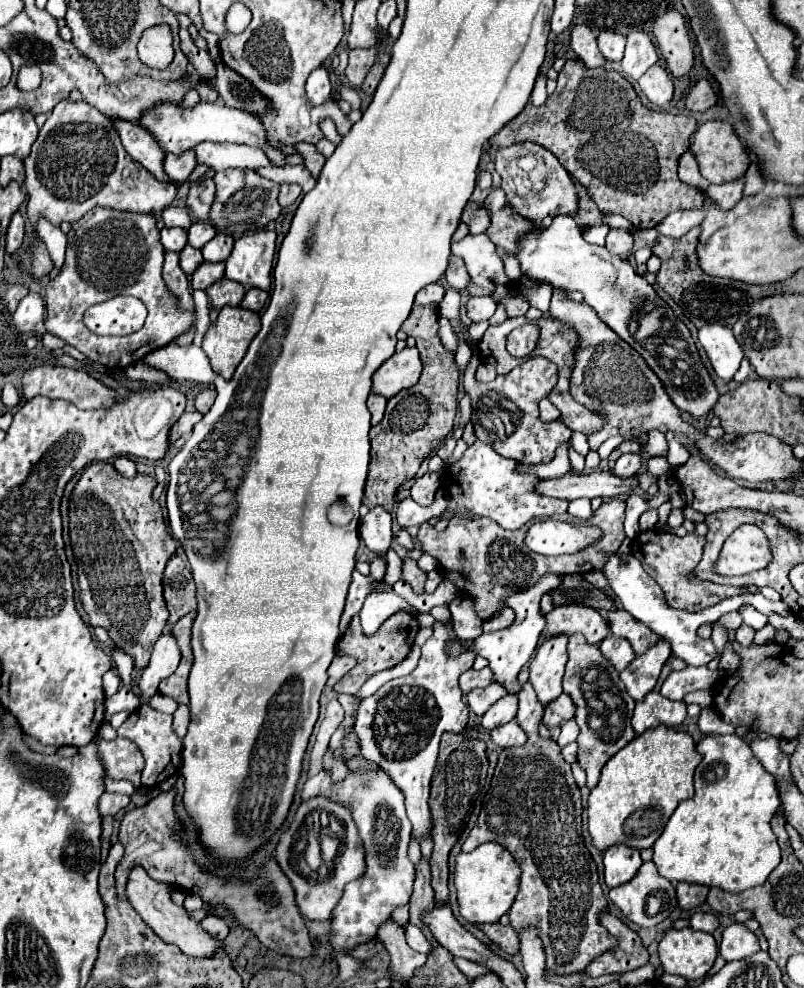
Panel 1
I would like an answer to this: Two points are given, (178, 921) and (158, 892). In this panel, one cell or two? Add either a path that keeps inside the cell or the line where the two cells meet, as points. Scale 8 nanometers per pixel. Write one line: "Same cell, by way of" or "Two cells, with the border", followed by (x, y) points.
Same cell, by way of (165, 908)

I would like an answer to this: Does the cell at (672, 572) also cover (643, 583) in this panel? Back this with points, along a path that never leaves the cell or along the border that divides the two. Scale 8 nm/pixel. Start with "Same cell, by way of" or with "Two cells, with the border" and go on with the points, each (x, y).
Two cells, with the border (638, 559), (643, 565), (645, 572), (652, 576), (663, 589), (667, 604), (676, 609), (686, 610)

